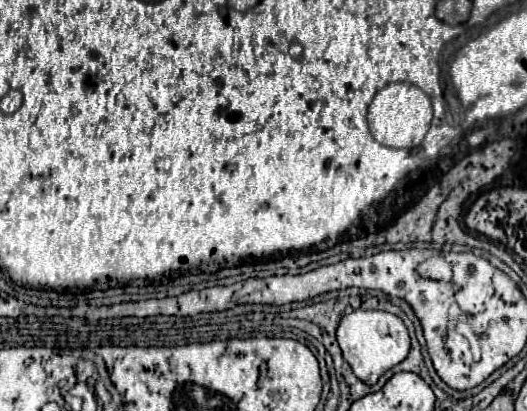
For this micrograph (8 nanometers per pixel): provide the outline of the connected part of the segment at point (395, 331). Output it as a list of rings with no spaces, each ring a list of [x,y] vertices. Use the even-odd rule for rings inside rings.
[[[357,309],[349,315],[343,315],[335,335],[341,347],[343,359],[351,365],[355,377],[367,385],[375,385],[379,377],[385,375],[397,363],[401,363],[411,349],[411,339],[409,339],[405,323],[397,315],[387,311]]]

